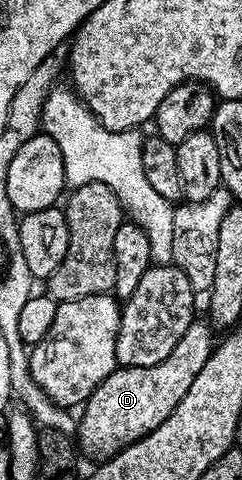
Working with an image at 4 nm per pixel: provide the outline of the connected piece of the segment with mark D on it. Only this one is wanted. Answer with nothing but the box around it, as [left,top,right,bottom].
[78,321,214,461]

